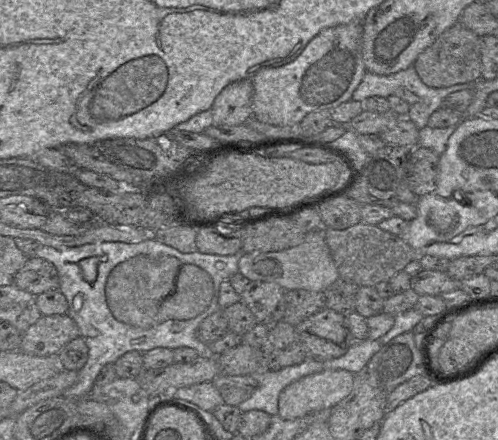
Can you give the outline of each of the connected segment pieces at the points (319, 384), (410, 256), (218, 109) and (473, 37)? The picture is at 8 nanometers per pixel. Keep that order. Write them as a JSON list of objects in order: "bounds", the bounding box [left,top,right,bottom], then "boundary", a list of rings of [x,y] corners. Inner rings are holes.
[{"bounds":[279,370,355,420],"boundary":[[[325,370],[305,376],[279,394],[279,416],[294,420],[333,409],[352,391],[355,374],[347,370]]]},{"bounds":[323,222,416,287],"boundary":[[[359,222],[343,230],[324,229],[323,233],[339,277],[359,287],[375,287],[380,282],[388,282],[394,275],[403,271],[408,263],[416,259],[416,252],[409,244],[400,236],[383,231],[378,225]]]},{"bounds":[213,79,253,125],"boundary":[[[251,79],[234,81],[224,87],[213,101],[213,125],[239,125],[253,116]]]},{"bounds":[413,23,482,88],"boundary":[[[456,23],[440,34],[413,64],[419,78],[428,87],[445,88],[482,79],[481,37]]]}]

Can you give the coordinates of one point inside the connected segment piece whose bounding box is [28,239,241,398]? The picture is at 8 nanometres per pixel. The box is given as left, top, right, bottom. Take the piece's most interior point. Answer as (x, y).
(124, 297)

